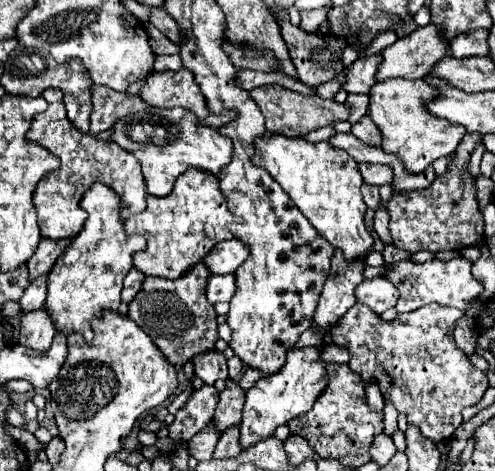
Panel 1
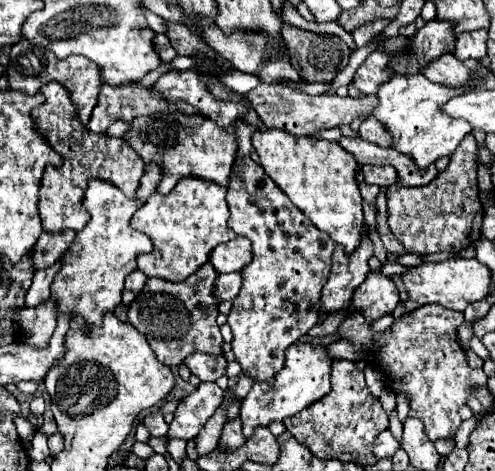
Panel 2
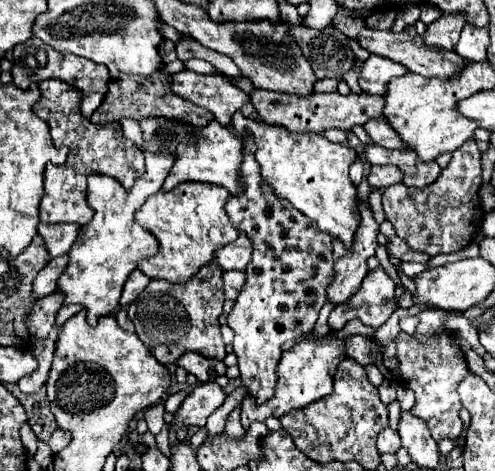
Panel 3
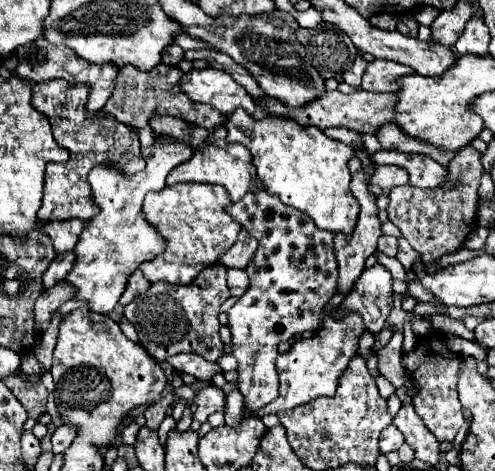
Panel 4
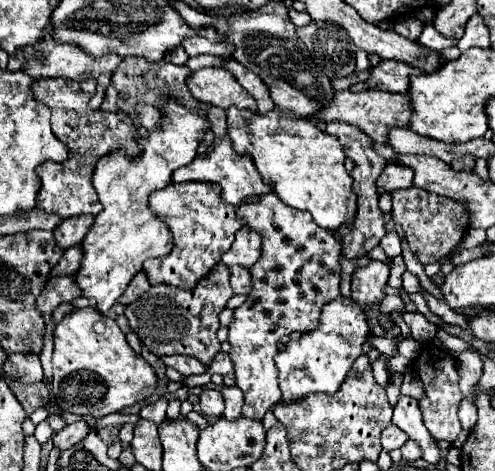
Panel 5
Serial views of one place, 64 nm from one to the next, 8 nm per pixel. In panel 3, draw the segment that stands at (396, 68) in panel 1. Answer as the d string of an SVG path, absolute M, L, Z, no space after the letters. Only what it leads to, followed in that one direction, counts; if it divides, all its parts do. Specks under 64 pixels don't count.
M440 16L436 22L428 26L422 38L428 46L440 46L446 50L454 50L464 24L466 24L464 16Z

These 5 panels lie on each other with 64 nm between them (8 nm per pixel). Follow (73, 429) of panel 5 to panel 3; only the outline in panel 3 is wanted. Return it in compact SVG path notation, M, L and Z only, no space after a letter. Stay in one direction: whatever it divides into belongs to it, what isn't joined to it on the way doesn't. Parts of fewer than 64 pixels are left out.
M56 430L52 436L50 436L50 448L52 448L52 452L56 454L56 452L60 452L62 448L66 448L68 446L68 442L70 442L70 436L68 436L68 432L64 432L64 430Z

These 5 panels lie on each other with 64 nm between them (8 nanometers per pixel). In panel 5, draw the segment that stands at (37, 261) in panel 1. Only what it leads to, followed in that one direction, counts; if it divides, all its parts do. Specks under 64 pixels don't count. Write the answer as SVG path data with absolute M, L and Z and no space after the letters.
M74 216L74 218L64 220L54 230L54 236L56 236L58 246L70 248L74 244L80 244L80 240L84 240L88 228L92 228L92 220L94 220L94 216Z

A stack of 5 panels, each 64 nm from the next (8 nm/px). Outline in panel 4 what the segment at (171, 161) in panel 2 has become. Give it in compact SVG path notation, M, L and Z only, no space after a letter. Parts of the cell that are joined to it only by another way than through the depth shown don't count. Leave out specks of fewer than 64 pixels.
M218 126L208 142L202 146L202 150L196 150L194 156L176 166L166 184L172 186L172 184L178 184L178 182L204 182L204 184L220 184L224 186L228 192L230 192L230 200L232 202L238 202L246 192L252 192L252 190L266 190L264 184L260 184L260 178L256 176L256 168L252 164L252 154L248 152L246 146L242 144L228 144L226 142L226 128L224 126Z

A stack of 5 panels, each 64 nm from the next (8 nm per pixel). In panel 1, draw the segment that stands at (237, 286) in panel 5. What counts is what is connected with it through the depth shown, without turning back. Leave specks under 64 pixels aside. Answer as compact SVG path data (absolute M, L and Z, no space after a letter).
M228 274L228 276L210 276L208 280L208 300L212 304L216 302L230 302L230 298L236 294L236 276Z

